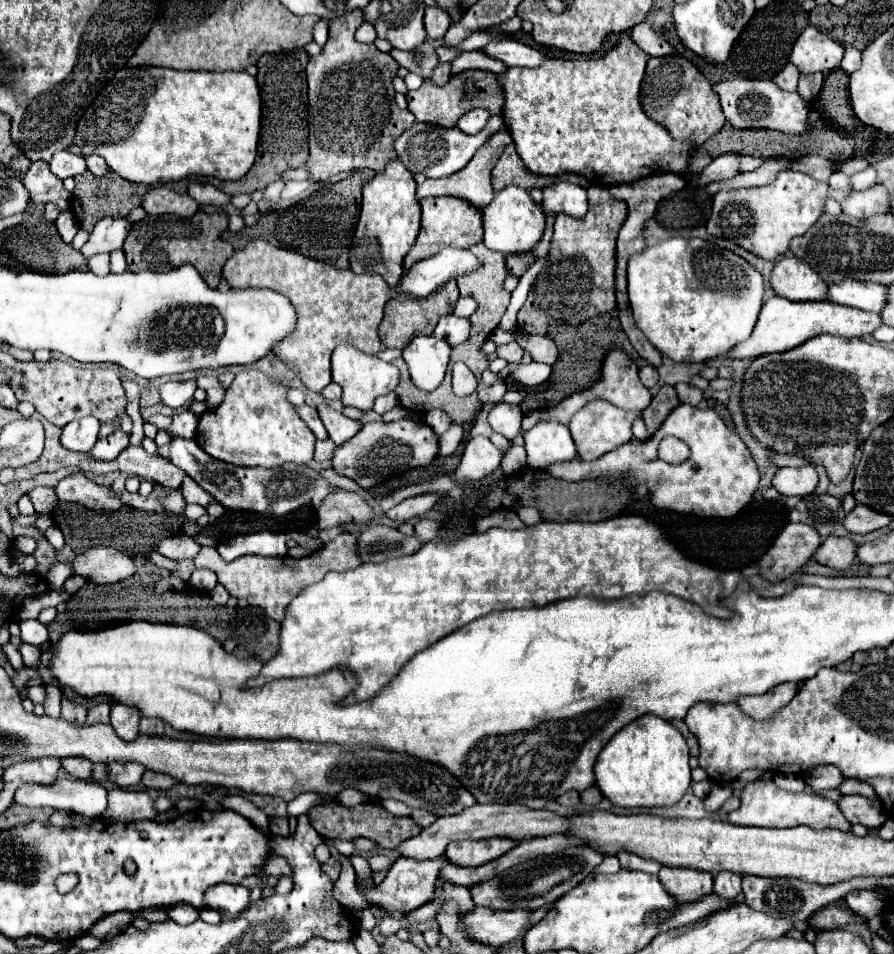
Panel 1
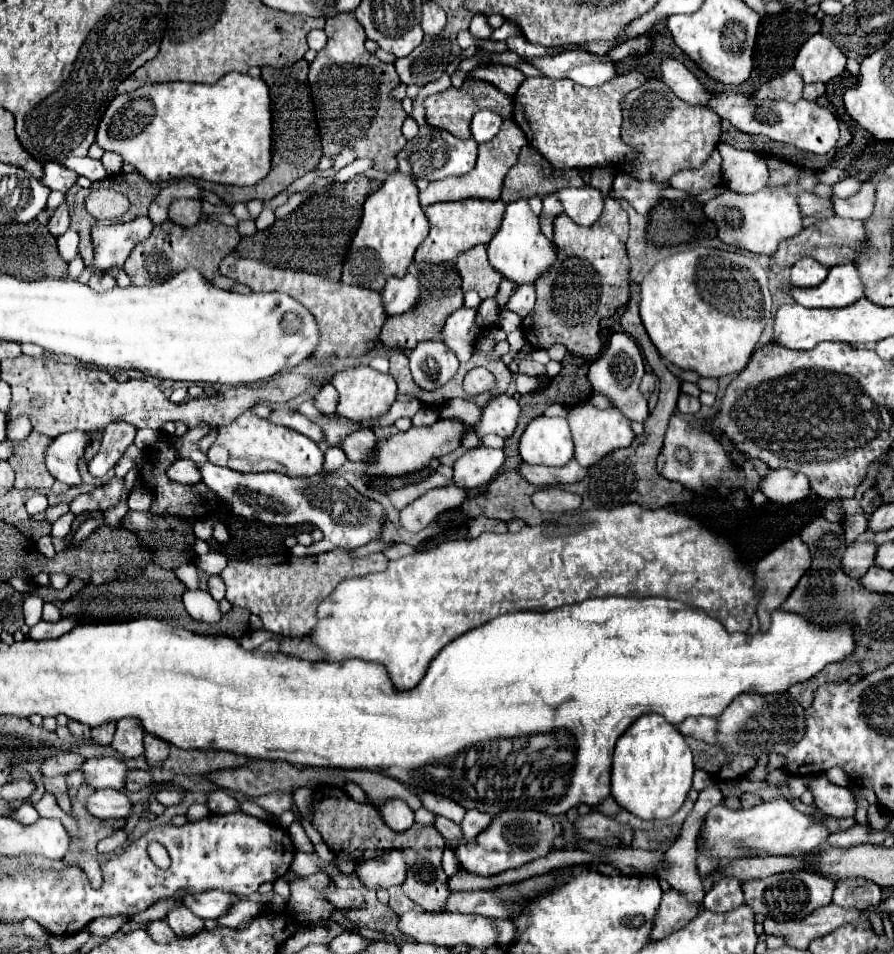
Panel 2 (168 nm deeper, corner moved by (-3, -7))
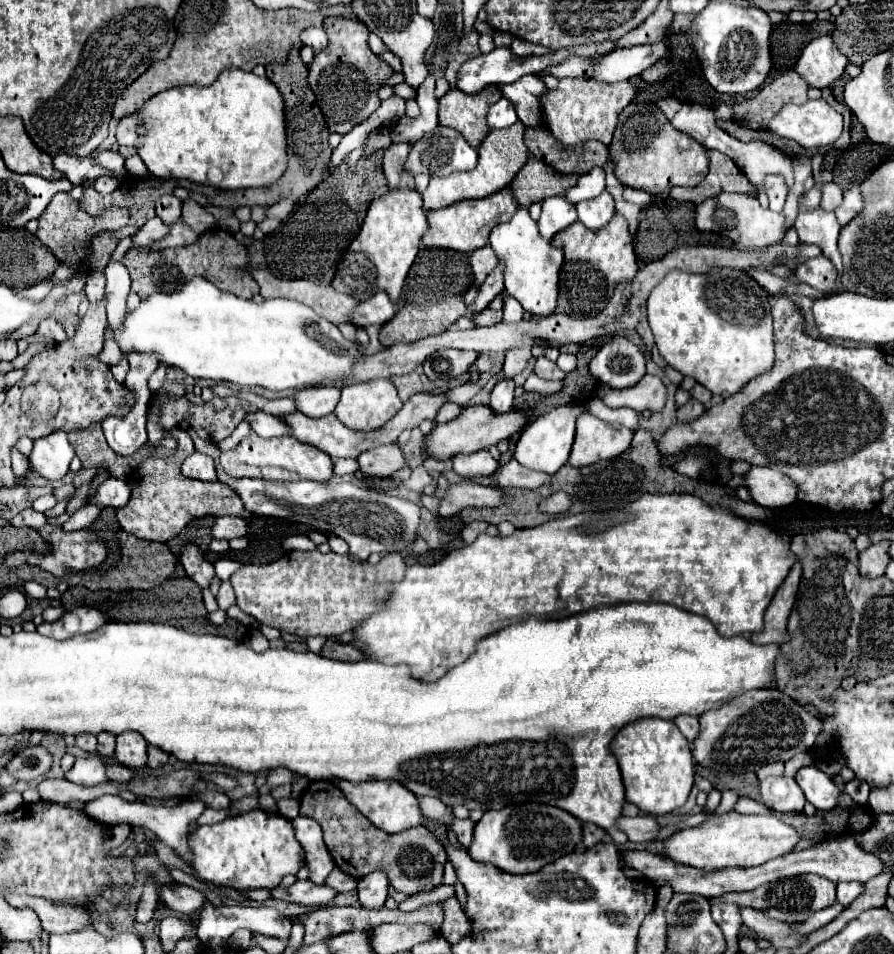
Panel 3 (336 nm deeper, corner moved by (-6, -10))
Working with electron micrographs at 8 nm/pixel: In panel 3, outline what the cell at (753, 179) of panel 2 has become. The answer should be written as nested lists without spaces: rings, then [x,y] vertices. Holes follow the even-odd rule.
[[[768,174],[766,180],[764,180],[764,190],[766,190],[768,200],[770,200],[770,210],[780,212],[784,208],[786,194],[788,194],[788,186],[786,186],[784,178],[778,178],[774,174]]]

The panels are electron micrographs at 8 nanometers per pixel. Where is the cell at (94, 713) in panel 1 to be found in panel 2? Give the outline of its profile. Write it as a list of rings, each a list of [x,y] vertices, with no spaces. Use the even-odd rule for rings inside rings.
[[[105,723],[105,725],[99,725],[99,727],[91,729],[93,741],[97,745],[109,745],[111,739],[113,739],[113,733],[115,733],[115,723]]]

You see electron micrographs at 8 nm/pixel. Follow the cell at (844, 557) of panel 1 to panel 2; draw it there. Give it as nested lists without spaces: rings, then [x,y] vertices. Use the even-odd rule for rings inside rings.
[[[853,543],[843,555],[843,571],[855,579],[863,577],[875,565],[875,553],[875,543]]]

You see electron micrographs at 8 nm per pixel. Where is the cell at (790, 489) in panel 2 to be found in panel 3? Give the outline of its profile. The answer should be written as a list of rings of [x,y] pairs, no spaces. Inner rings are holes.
[[[752,466],[746,474],[746,488],[756,504],[770,510],[780,510],[798,502],[798,486],[794,480],[768,466]]]

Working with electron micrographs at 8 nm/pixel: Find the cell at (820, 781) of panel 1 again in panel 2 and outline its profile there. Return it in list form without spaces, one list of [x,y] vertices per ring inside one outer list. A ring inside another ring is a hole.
[[[831,767],[831,769],[827,771],[827,777],[829,777],[831,783],[835,783],[835,785],[841,785],[841,787],[849,787],[849,785],[851,785],[847,773],[845,773],[841,767]]]

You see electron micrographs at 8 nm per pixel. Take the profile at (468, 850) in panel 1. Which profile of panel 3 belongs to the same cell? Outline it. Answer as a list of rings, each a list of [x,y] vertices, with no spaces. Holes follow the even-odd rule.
[[[522,804],[486,812],[474,828],[474,840],[468,854],[476,862],[492,864],[508,874],[532,874],[570,854],[580,840],[582,822],[572,814],[546,804]]]

